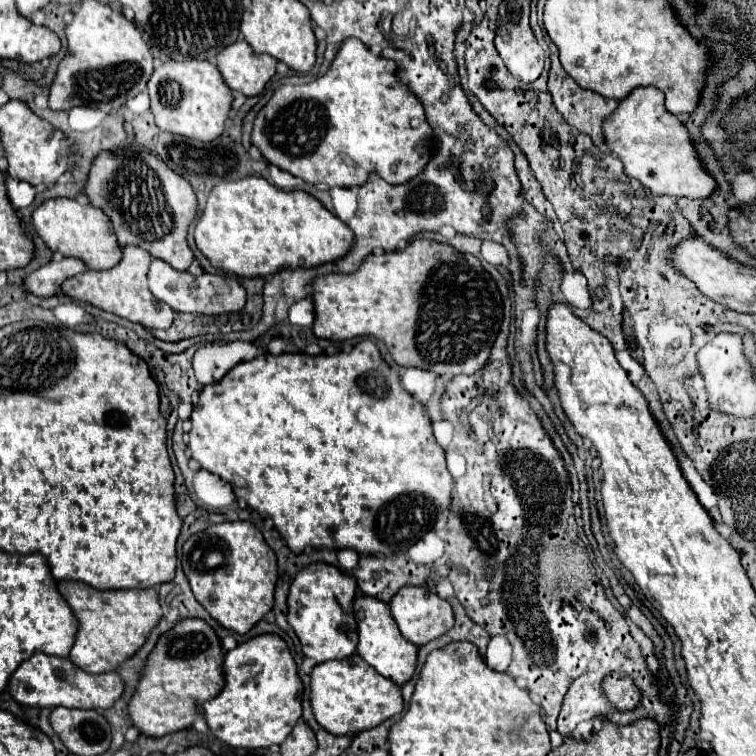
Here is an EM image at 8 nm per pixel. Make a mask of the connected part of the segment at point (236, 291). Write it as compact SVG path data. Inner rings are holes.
M153 259L149 265L149 291L163 303L167 303L173 311L181 313L235 313L241 311L245 305L245 289L235 281L235 277L227 275L199 275L193 277L187 271L177 271L169 263L161 259Z

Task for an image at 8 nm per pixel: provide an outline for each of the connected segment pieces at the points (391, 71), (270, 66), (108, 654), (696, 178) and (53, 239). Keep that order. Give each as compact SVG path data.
M349 37L341 43L329 71L307 85L281 85L275 89L267 105L253 121L251 143L261 151L267 163L301 177L307 183L323 183L327 187L363 185L367 175L375 171L387 183L399 185L411 181L423 171L429 159L423 149L429 147L431 127L417 97L395 79L395 63L373 55L359 39Z
M239 39L233 45L225 47L217 55L217 69L223 75L223 81L227 83L227 87L231 91L241 91L247 97L259 95L263 91L263 87L267 85L267 81L275 75L275 63L277 63L277 59L273 59L271 55L259 55L259 53L255 53L243 39Z
M59 581L59 593L79 621L69 659L87 673L115 671L121 661L131 657L145 643L145 637L161 619L161 607L155 589L97 591L87 583Z
M637 87L605 119L603 133L609 151L625 165L625 175L637 179L655 195L705 199L713 193L715 181L701 167L683 123L663 105L663 93L655 87Z
M67 197L47 199L35 209L33 227L53 253L81 259L85 261L87 269L109 269L121 259L121 249L109 217L93 205L81 205L79 201Z

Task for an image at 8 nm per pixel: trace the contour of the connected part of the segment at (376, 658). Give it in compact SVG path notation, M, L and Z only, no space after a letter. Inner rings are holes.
M359 595L353 601L353 613L357 619L357 633L359 633L359 643L357 643L357 655L365 659L377 673L393 681L395 685L403 685L411 679L417 663L417 645L405 641L393 623L393 617L389 613L387 603L375 601L375 597Z

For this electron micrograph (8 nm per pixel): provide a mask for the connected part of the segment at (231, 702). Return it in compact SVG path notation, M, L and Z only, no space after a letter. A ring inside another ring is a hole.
M257 635L239 643L223 659L225 687L223 691L203 703L209 731L229 747L259 749L281 745L301 717L303 685L297 675L297 665L279 635Z

